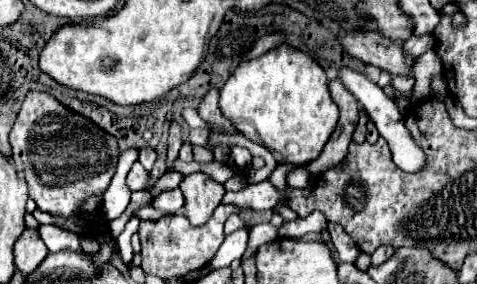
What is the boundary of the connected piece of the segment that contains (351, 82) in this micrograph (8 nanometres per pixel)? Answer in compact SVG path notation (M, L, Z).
M343 66L339 68L337 72L337 78L343 82L343 86L359 100L359 104L365 108L365 112L371 116L371 120L375 122L379 134L389 142L389 148L391 148L391 154L393 154L393 162L403 168L405 172L417 172L425 166L425 154L423 150L413 142L413 138L409 136L409 130L405 128L403 124L403 116L401 116L401 110L397 106L397 102L393 98L389 98L375 82L367 80L361 72L349 68L349 66Z

